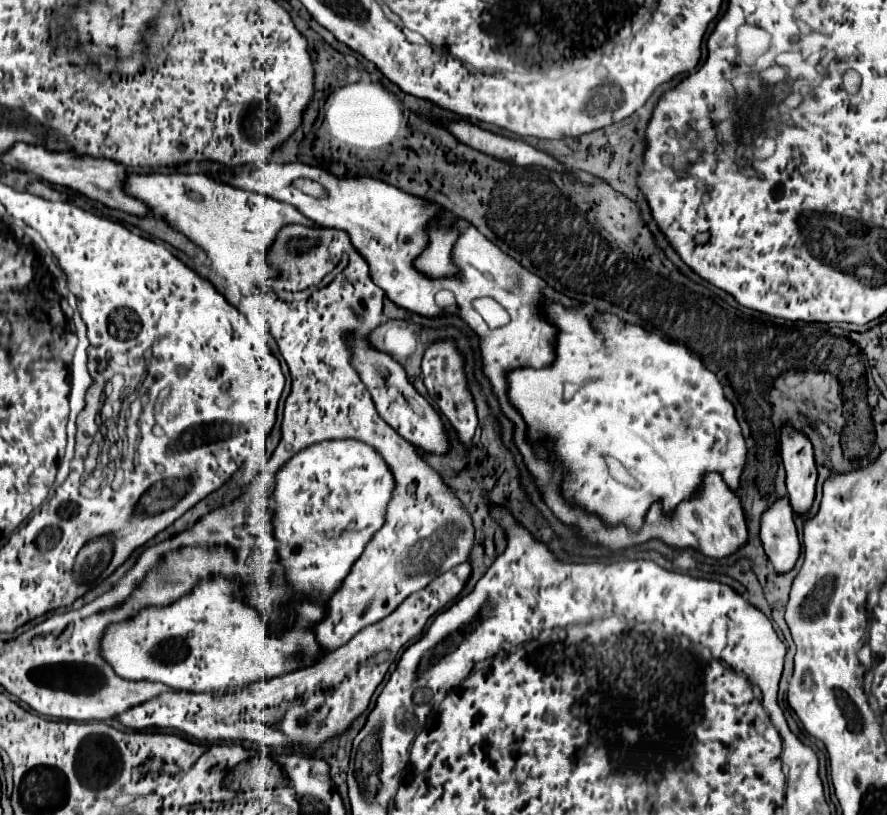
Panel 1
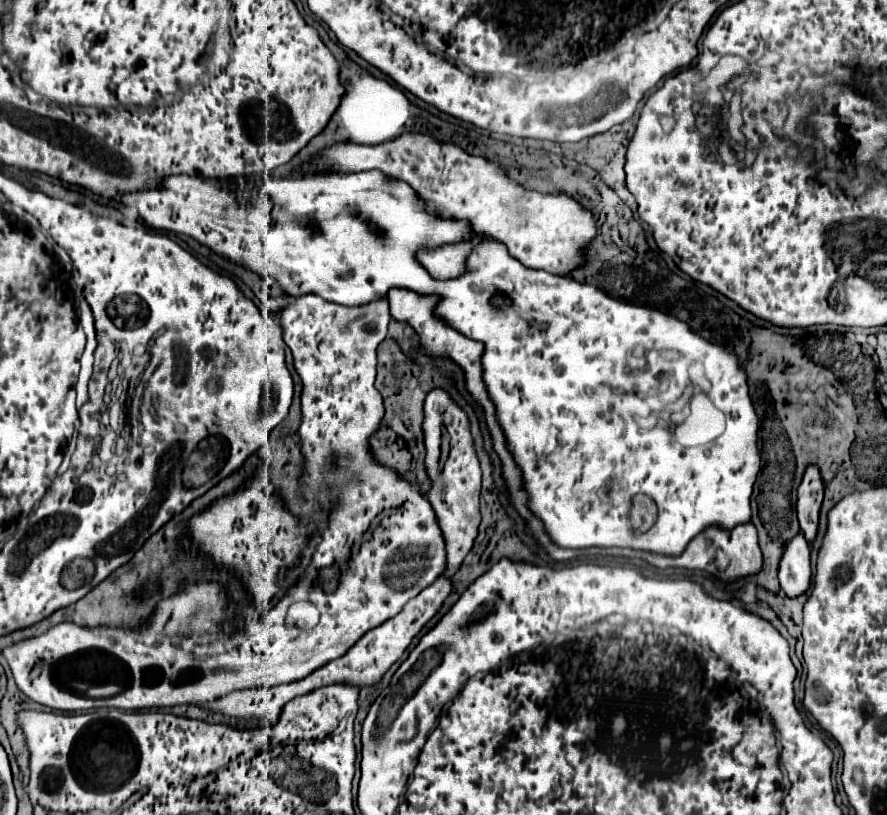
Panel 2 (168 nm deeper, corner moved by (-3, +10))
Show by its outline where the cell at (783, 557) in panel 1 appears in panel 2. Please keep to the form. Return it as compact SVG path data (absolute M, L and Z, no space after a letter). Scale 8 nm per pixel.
M797 533L785 543L783 555L779 559L779 583L781 589L789 595L801 595L807 591L811 581L811 563L809 563L809 543L803 533Z

